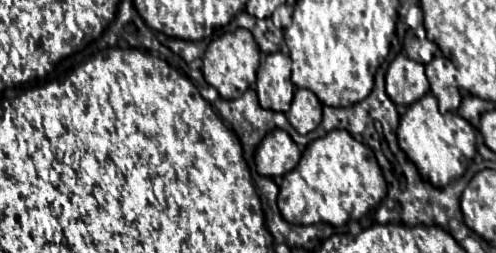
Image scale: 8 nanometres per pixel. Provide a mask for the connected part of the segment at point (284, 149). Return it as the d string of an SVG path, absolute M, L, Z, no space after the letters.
M275 129L265 135L255 151L255 165L259 175L281 177L287 171L293 171L299 163L301 151L295 141L281 129Z

